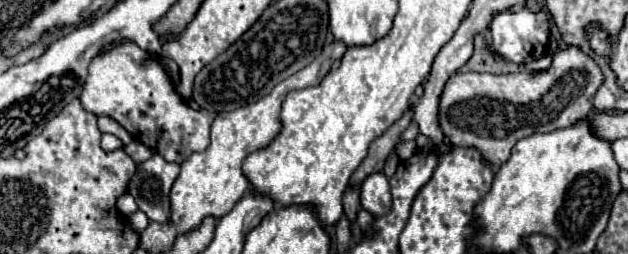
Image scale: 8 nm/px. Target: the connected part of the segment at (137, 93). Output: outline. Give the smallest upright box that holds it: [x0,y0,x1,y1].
[80,42,216,164]

